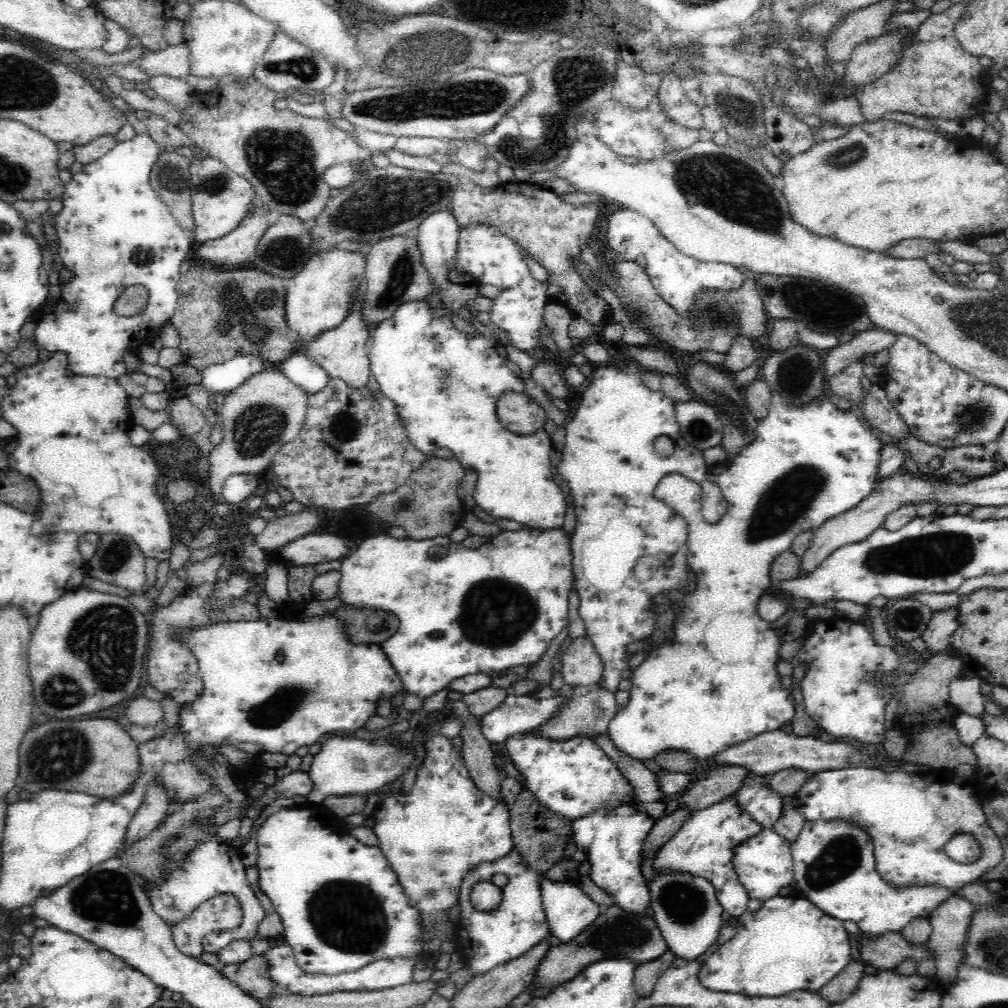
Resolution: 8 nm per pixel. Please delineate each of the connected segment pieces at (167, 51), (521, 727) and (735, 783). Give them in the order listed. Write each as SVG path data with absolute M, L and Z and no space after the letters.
M168 46L161 51L150 51L132 62L144 75L187 78L190 73L190 51L185 46Z
M512 692L488 714L479 720L480 730L490 744L503 744L514 734L528 733L546 721L566 696L534 699L532 694L514 695Z
M718 765L710 769L700 780L678 800L676 809L688 811L688 817L698 809L706 808L723 797L736 793L742 780L750 776L750 771L736 765Z

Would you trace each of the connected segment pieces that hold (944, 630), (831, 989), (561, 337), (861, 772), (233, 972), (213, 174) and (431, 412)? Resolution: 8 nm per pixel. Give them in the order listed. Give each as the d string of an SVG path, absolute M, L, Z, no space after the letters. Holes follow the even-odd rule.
M957 601L946 609L933 611L922 636L926 643L924 655L938 655L942 650L948 650L952 633L958 628L958 616Z
M852 958L849 965L842 969L828 984L825 984L818 992L822 999L829 1001L831 1004L847 1000L858 988L861 981L861 974L864 974L862 961L854 961Z
M557 301L546 304L543 311L544 324L551 339L561 350L569 351L573 346L569 336L569 325L575 316L566 305Z
M855 765L841 769L826 770L819 773L812 773L808 776L806 782L803 784L800 790L796 790L793 795L792 803L798 812L804 815L807 821L817 820L834 820L834 816L846 816L846 820L858 820L858 824L862 824L862 828L870 828L870 836L874 836L874 856L877 861L877 872L881 874L885 881L892 881L895 885L910 885L912 882L917 884L937 884L944 885L946 889L953 892L953 895L964 888L968 883L974 883L977 879L980 879L983 873L990 869L993 865L999 864L1002 861L1002 845L994 829L990 827L988 821L986 821L985 812L981 805L981 797L978 796L976 791L976 783L972 779L966 779L960 777L953 770L932 770L923 774L908 773L904 770L892 770L892 772L884 772L881 769L872 768L867 765ZM958 834L970 835L975 839L975 842L979 844L979 856L971 864L959 864L945 853L945 844Z
M249 938L252 947L252 956L240 964L224 965L219 971L224 978L237 984L244 992L256 1000L266 1000L278 994L281 990L275 982L269 979L263 954L270 946L267 940L262 938Z
M206 157L206 160L191 162L191 201L195 230L192 242L205 243L216 240L232 232L252 214L254 196L257 192L253 184L233 169L226 168L220 160Z
M412 301L409 303L402 303L397 311L394 312L390 318L382 320L380 324L375 328L374 332L369 338L367 346L367 355L369 358L369 365L371 374L374 375L376 381L380 385L379 391L385 394L390 401L397 405L398 413L401 414L401 420L408 426L409 439L413 442L413 445L421 450L422 453L434 453L435 450L440 448L450 449L455 458L460 462L460 465L466 469L476 469L478 478L476 482L476 489L473 494L475 506L480 506L486 514L495 516L496 519L500 520L514 520L519 524L524 524L530 529L539 530L553 530L560 529L564 524L564 518L566 518L566 503L565 488L559 482L557 474L552 473L552 464L550 461L550 454L553 449L550 446L551 436L545 431L536 432L534 434L516 434L508 430L505 430L496 417L496 400L504 394L504 392L520 392L529 396L525 391L525 386L521 377L516 376L507 364L508 355L505 345L501 344L496 340L492 340L491 337L486 337L475 330L472 336L466 335L460 332L453 324L443 322L443 320L436 320L434 316L427 310L426 304L422 301Z

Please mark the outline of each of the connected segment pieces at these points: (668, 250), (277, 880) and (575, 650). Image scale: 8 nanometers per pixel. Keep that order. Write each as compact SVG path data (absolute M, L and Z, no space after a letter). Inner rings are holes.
M633 209L614 212L608 218L606 246L621 254L624 261L635 261L640 254L646 258L645 271L655 291L679 313L691 308L691 301L700 288L737 289L746 280L743 269L719 262L700 261L682 254L648 217Z
M302 805L290 809L282 809L276 813L268 815L268 817L261 823L257 833L257 850L258 850L258 872L260 873L260 889L266 894L266 896L272 901L274 909L280 919L282 919L282 925L284 926L283 937L284 941L291 946L296 956L296 962L301 965L307 973L343 973L352 972L364 967L367 964L376 962L382 959L429 959L431 960L431 953L427 949L426 941L422 937L422 930L424 928L423 920L421 917L421 910L417 908L417 902L413 901L413 898L409 897L409 894L405 893L402 889L401 882L398 881L397 873L394 872L392 866L384 854L377 846L368 846L364 844L356 837L348 833L348 828L340 824L339 820L334 818L328 810L323 807L314 807L312 805ZM326 866L336 866L336 872L326 872L324 868Z
M586 635L573 639L561 658L564 684L588 686L600 680L604 669L602 657Z

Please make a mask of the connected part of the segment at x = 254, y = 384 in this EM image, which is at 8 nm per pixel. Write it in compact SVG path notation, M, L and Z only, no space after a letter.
M265 369L250 376L236 391L225 395L224 404L217 409L219 419L224 420L224 440L214 446L208 456L208 483L210 492L217 497L220 497L226 479L268 470L280 448L293 441L302 429L309 397L298 386L292 385L282 371Z

